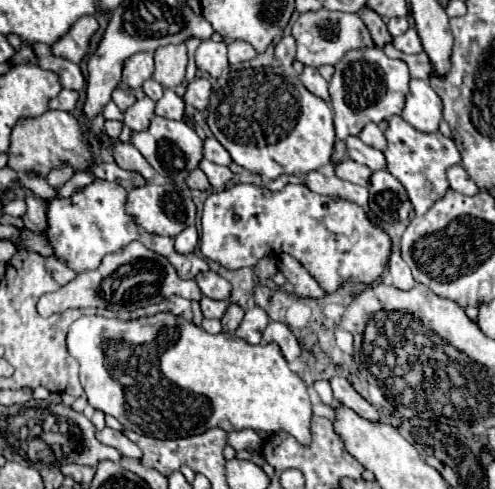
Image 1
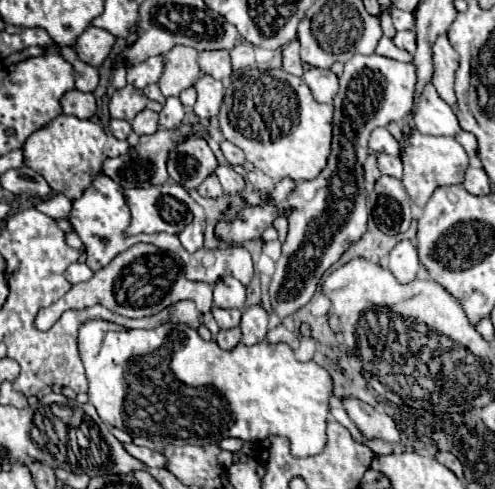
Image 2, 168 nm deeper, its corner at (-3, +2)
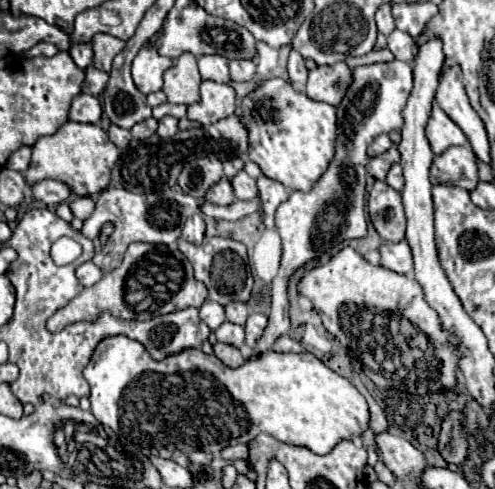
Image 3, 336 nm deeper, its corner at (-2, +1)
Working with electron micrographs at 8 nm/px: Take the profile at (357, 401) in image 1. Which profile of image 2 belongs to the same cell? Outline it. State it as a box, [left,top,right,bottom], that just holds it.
[343,398,399,442]

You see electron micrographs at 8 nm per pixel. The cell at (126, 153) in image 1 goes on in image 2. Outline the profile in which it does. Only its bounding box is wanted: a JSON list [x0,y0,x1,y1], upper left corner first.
[23,114,127,200]

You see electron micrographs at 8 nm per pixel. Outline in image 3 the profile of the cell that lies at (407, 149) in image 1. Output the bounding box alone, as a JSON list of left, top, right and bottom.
[430,147,478,191]

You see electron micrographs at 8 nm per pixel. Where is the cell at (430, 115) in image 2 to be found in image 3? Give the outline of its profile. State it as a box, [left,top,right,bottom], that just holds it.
[426,103,468,153]

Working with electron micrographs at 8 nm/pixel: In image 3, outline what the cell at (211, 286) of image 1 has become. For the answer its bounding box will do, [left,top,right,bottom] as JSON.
[224,301,248,325]

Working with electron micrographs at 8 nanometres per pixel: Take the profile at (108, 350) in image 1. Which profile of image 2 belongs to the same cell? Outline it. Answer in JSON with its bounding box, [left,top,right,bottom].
[79,320,333,458]

